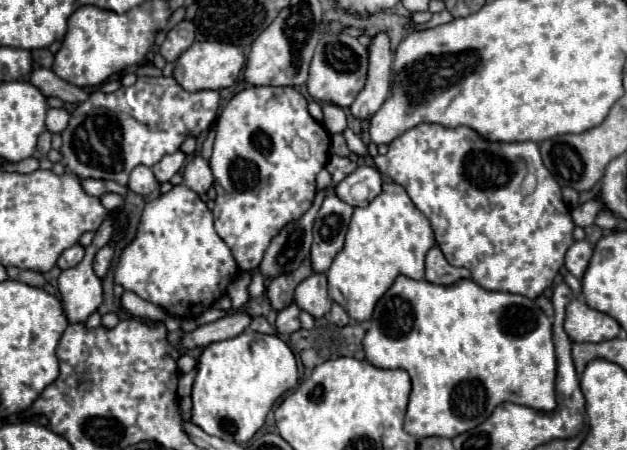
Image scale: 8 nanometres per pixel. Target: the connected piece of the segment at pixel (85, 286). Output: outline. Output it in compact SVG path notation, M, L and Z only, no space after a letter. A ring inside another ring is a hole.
M107 218L99 230L95 232L95 242L85 250L85 258L75 266L67 268L59 276L59 292L65 308L65 316L71 324L85 322L89 314L93 314L103 302L103 286L101 280L93 272L93 258L97 250L103 246L99 240L109 240L113 232L113 224Z

